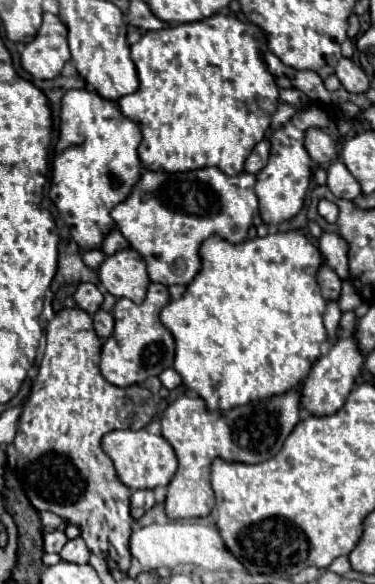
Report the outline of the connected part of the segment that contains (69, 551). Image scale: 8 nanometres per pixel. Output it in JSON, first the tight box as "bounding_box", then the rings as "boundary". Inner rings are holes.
{"bounding_box":[60,536,90,564],"boundary":[[[78,536],[78,538],[66,542],[66,546],[60,552],[60,558],[66,562],[74,562],[74,564],[88,564],[90,550],[88,550],[86,542]]]}

